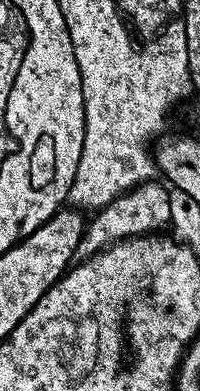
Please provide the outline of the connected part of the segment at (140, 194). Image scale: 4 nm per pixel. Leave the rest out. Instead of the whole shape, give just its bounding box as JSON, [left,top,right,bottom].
[75,178,171,261]

